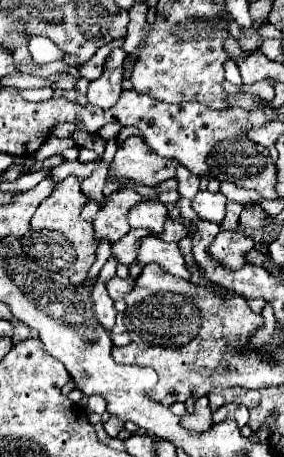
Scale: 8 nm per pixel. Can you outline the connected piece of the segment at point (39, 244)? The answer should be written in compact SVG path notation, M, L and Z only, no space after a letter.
M75 176L65 178L57 184L57 188L47 196L37 212L31 218L31 232L21 240L23 250L29 258L51 272L65 274L71 284L81 284L87 278L87 270L95 260L95 240L93 240L93 226L91 222L81 218L81 208L87 204L85 194L81 192L81 182Z

